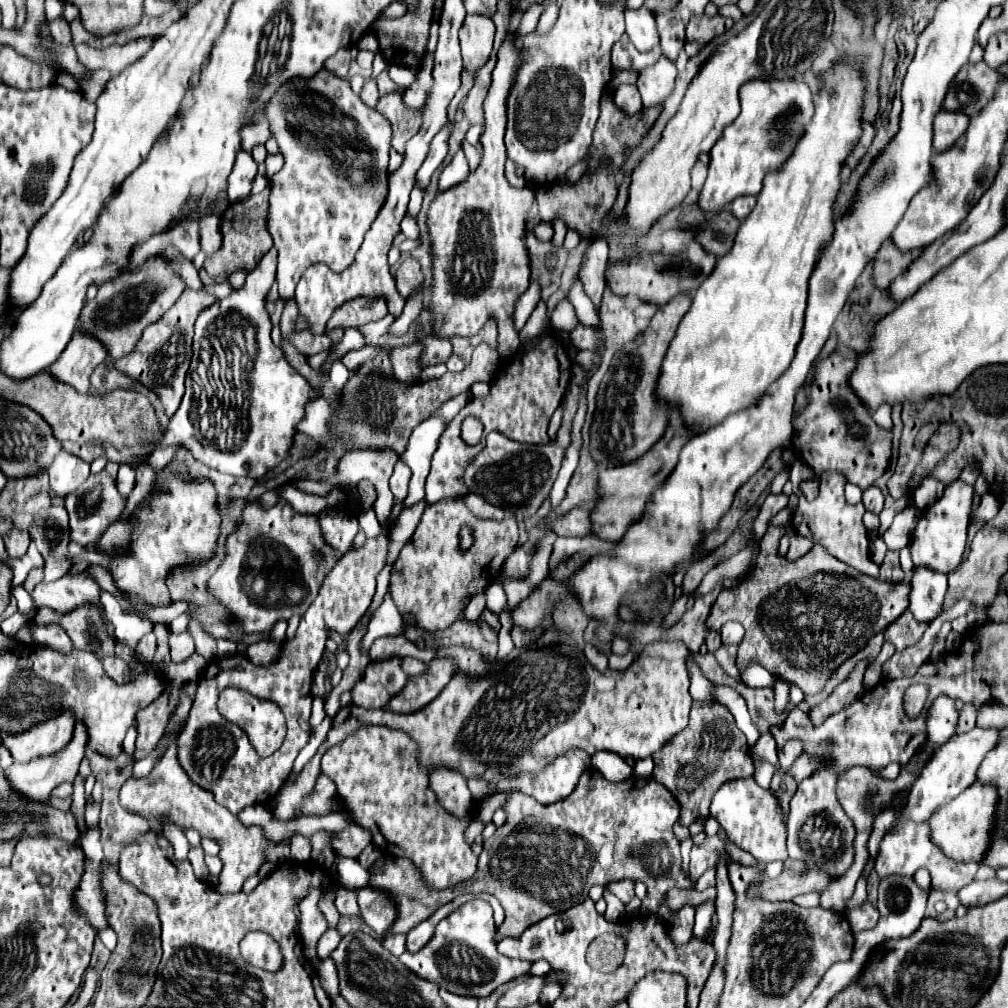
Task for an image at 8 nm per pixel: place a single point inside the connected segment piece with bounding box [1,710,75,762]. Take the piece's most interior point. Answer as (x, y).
(47, 737)

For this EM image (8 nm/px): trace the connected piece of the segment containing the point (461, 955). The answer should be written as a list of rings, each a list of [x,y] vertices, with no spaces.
[[[475,898],[473,902],[467,902],[459,910],[455,910],[449,918],[441,920],[437,926],[437,936],[433,936],[425,948],[421,948],[415,954],[413,952],[401,954],[401,962],[409,966],[409,970],[413,970],[419,978],[435,982],[437,986],[453,994],[483,998],[489,996],[501,984],[525,976],[531,968],[531,962],[511,960],[499,954],[493,944],[493,936],[495,936],[493,908],[487,902]]]

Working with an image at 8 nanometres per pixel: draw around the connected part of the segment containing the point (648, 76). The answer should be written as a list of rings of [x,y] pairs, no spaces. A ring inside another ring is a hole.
[[[661,56],[657,64],[641,70],[635,86],[641,92],[643,106],[649,108],[649,106],[665,102],[667,96],[675,88],[675,76],[677,76],[675,64],[669,62],[669,58],[665,58],[665,56]]]

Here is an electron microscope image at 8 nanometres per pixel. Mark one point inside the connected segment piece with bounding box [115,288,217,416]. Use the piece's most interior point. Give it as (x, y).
(164, 349)

